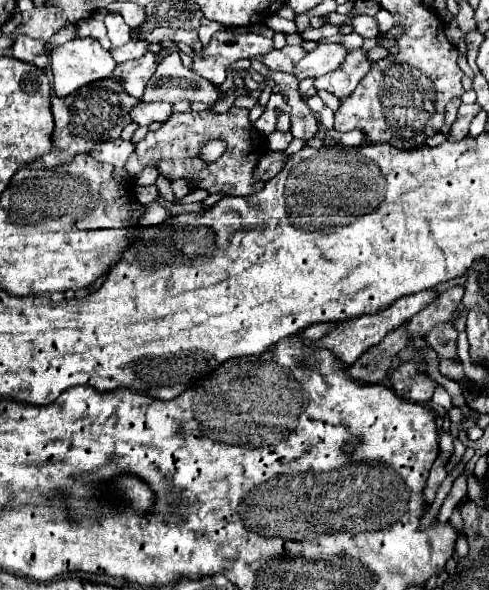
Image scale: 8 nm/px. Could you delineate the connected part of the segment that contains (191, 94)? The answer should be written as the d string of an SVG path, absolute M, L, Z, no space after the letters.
M170 53L162 59L146 85L144 101L164 99L168 103L178 101L198 101L198 103L216 103L224 99L224 91L210 81L194 75L190 69L182 65L178 53Z

